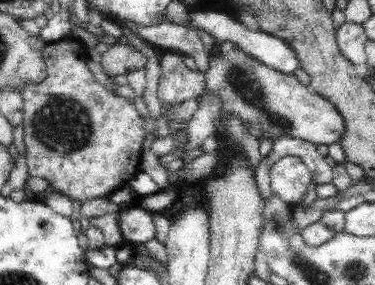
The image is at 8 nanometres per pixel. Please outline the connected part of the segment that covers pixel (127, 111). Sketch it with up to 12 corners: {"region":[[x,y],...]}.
{"region":[[81,42],[24,85],[28,174],[83,204],[141,169],[141,120],[93,79]]}

